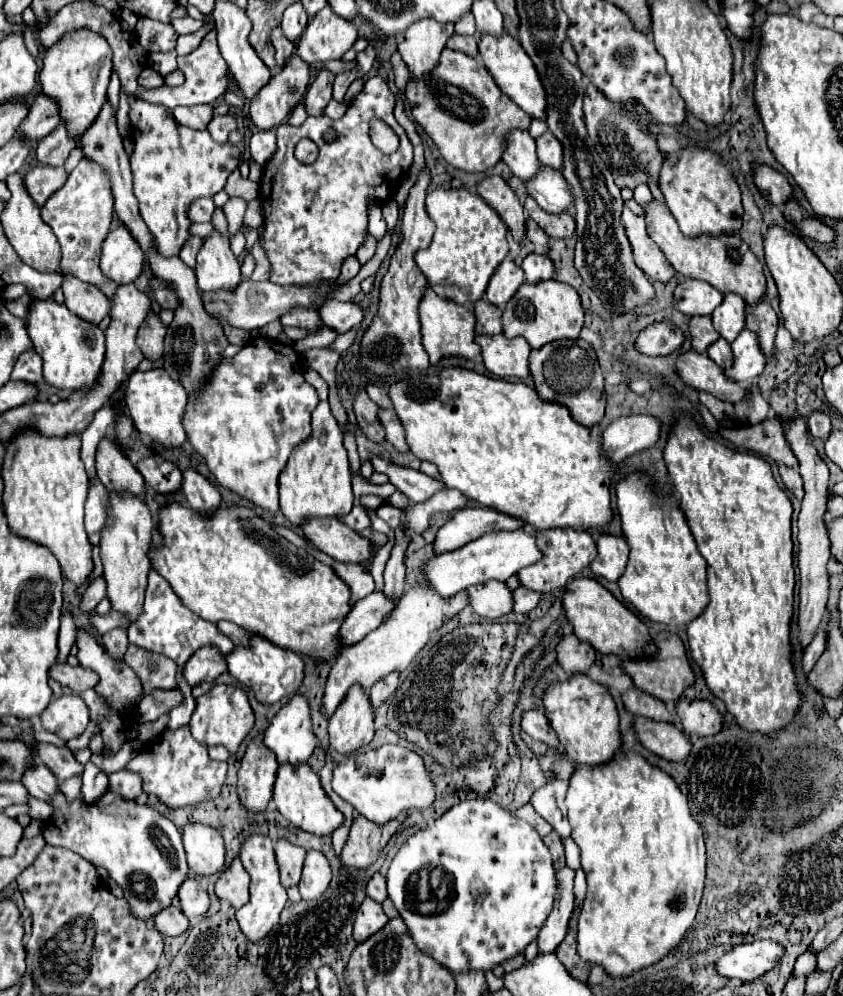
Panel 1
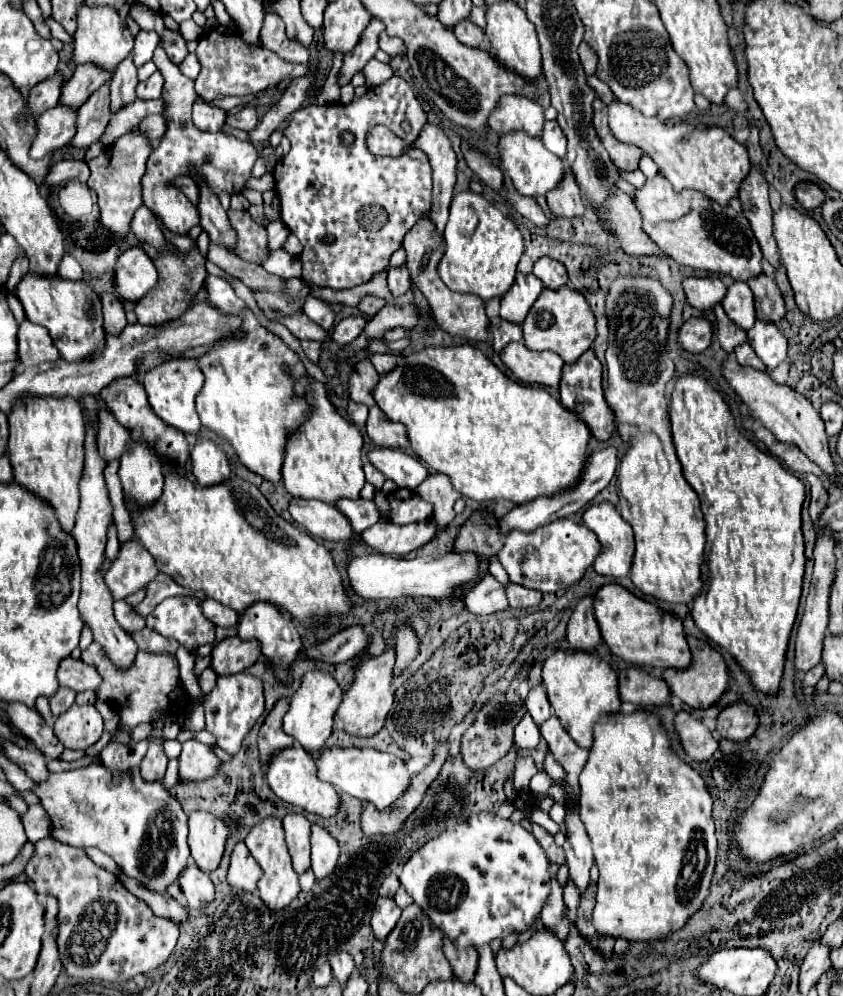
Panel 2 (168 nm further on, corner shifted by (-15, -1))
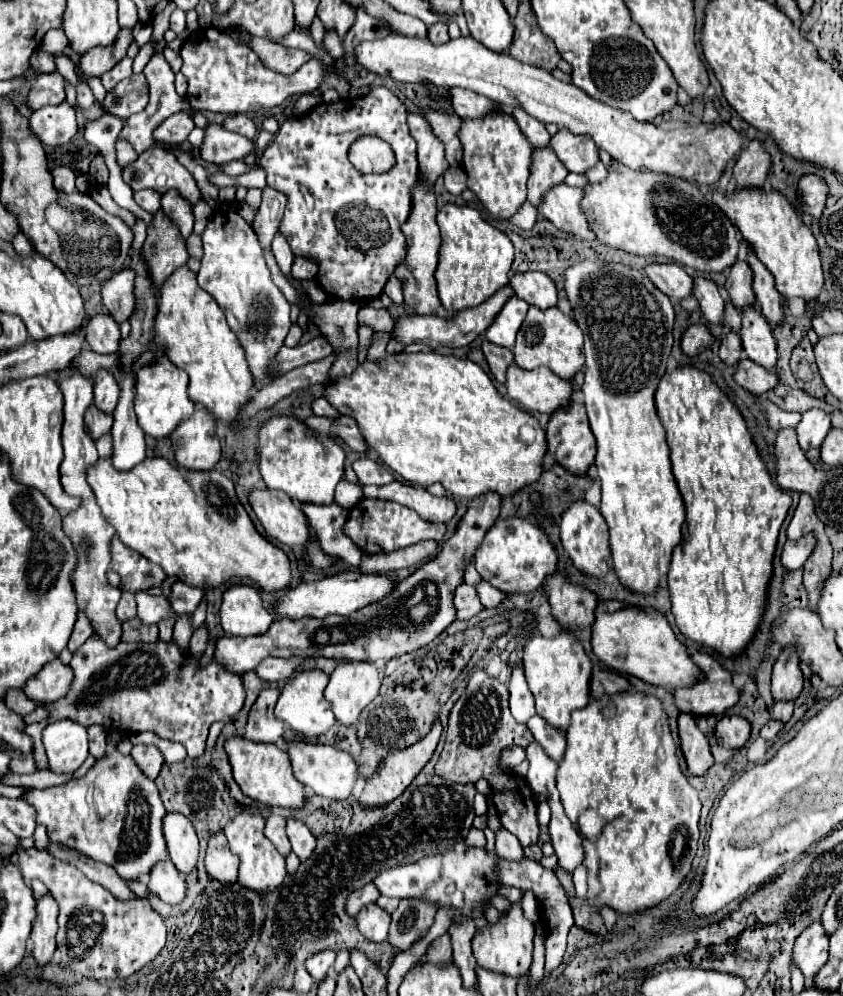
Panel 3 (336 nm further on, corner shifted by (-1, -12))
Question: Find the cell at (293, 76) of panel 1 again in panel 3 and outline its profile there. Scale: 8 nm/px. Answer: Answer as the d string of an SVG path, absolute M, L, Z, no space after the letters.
M208 122L208 126L204 128L204 142L200 144L198 152L200 158L210 164L224 164L232 160L242 160L252 150L252 146L254 144L244 136L224 130L222 124Z

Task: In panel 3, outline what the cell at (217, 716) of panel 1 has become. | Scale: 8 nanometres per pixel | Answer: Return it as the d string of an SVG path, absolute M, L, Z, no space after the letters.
M92 636L74 652L70 666L74 670L74 680L68 694L54 702L42 704L48 710L50 720L68 718L82 726L102 724L108 728L124 730L128 734L150 730L160 738L182 744L188 756L200 756L204 752L204 742L208 738L210 724L216 720L222 722L232 720L244 706L244 698L246 698L242 678L238 674L228 672L214 658L206 666L202 666L200 660L196 660L188 648L180 648L174 640L170 642L156 640L152 644L120 642L118 646L110 648L100 636Z

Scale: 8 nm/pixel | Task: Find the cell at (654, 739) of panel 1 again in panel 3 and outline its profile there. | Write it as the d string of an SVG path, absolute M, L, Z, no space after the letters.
M680 714L678 718L678 734L680 734L680 746L684 752L684 758L688 762L688 770L694 776L706 774L706 770L714 764L710 744L706 734L698 728L696 718L690 714Z

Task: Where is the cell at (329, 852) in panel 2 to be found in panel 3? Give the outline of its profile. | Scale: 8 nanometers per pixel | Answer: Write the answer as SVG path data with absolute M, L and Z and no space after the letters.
M288 818L286 820L286 834L288 834L292 850L298 854L300 862L306 862L310 858L310 852L314 850L314 836L308 830L308 826L302 820Z

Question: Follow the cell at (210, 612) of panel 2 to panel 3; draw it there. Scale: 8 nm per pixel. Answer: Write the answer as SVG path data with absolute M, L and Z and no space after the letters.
M136 592L138 616L146 620L146 624L156 624L160 618L172 614L172 606L164 596L150 596L148 592Z

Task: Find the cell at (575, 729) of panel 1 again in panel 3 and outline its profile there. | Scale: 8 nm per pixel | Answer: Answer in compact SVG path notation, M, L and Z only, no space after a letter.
M562 630L554 638L532 636L524 644L522 666L528 680L528 686L536 698L536 712L548 722L562 730L568 728L570 712L576 708L584 708L590 702L590 676L592 664L586 656L582 644L570 630Z

